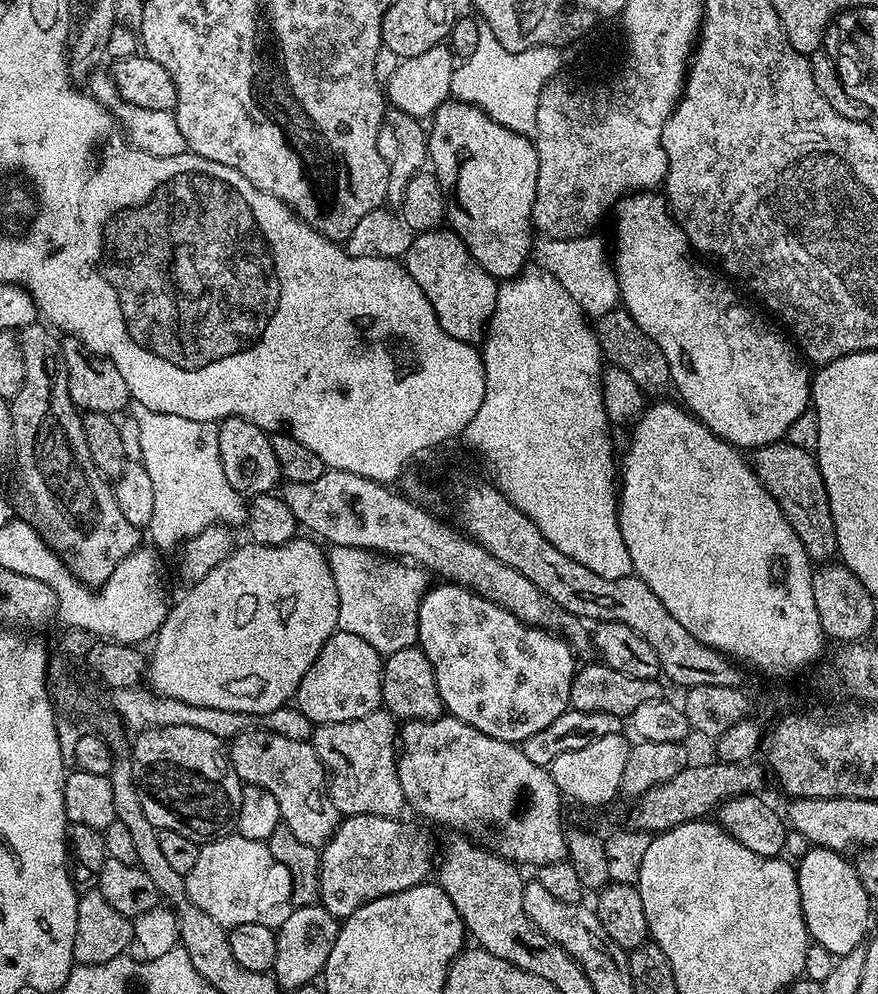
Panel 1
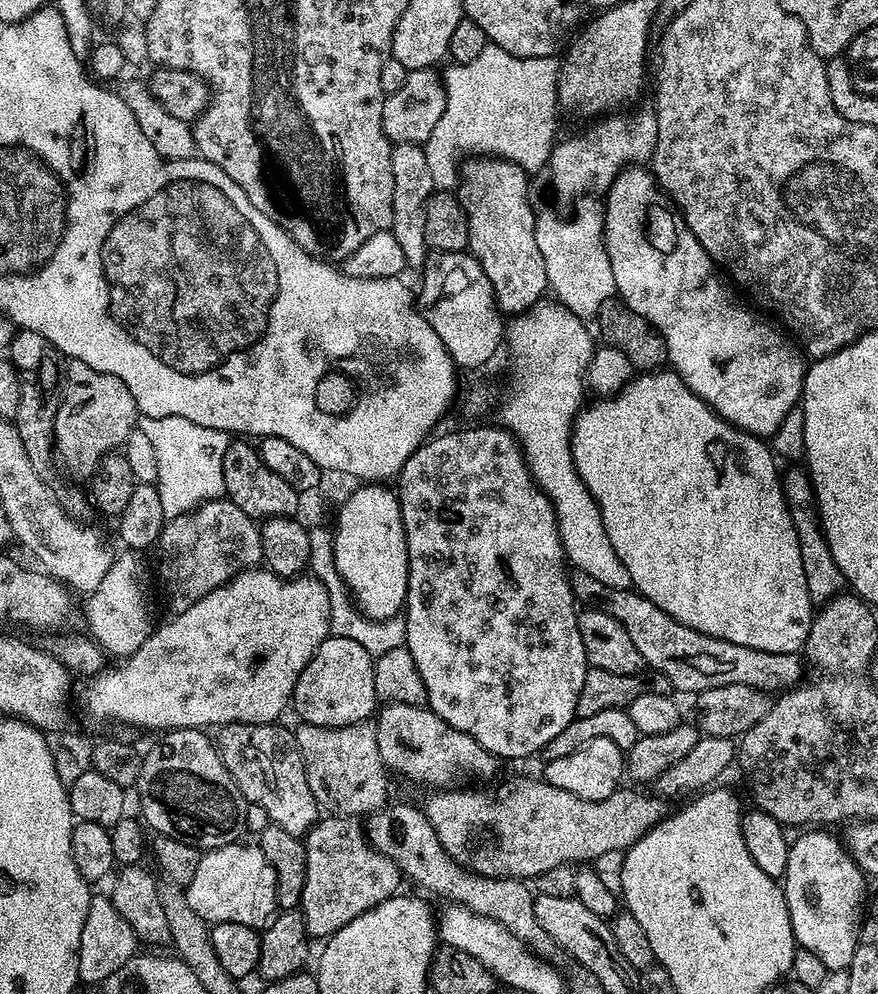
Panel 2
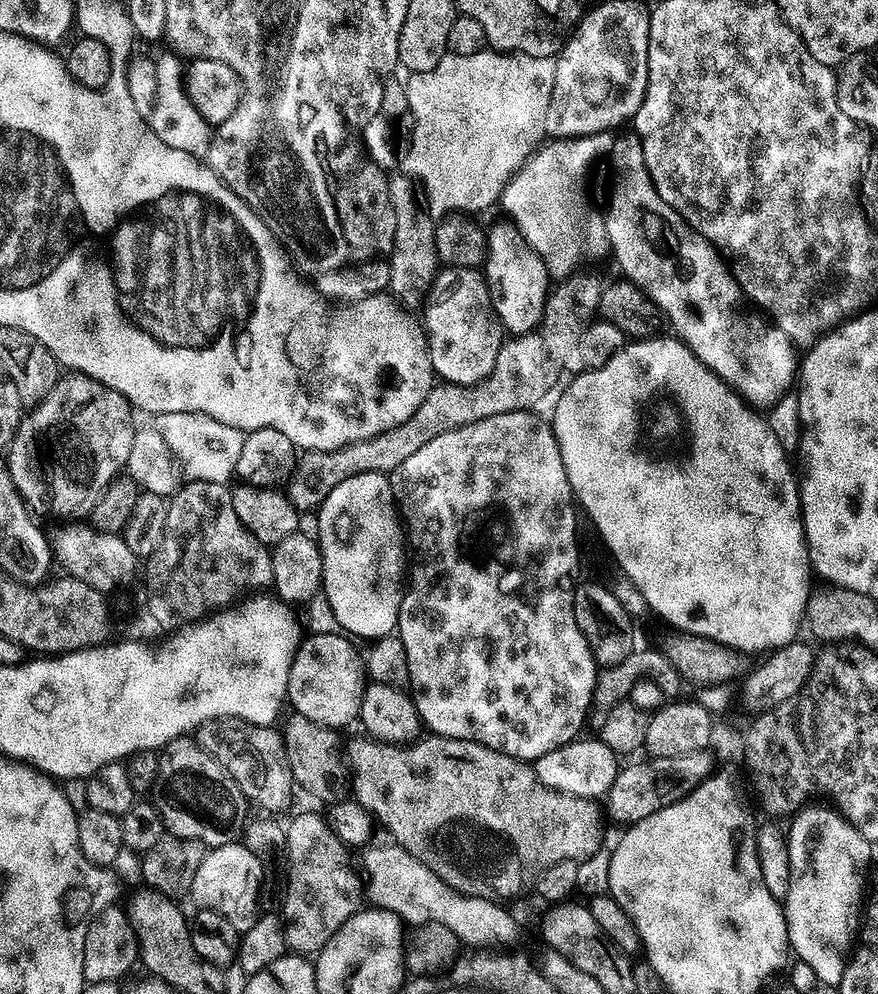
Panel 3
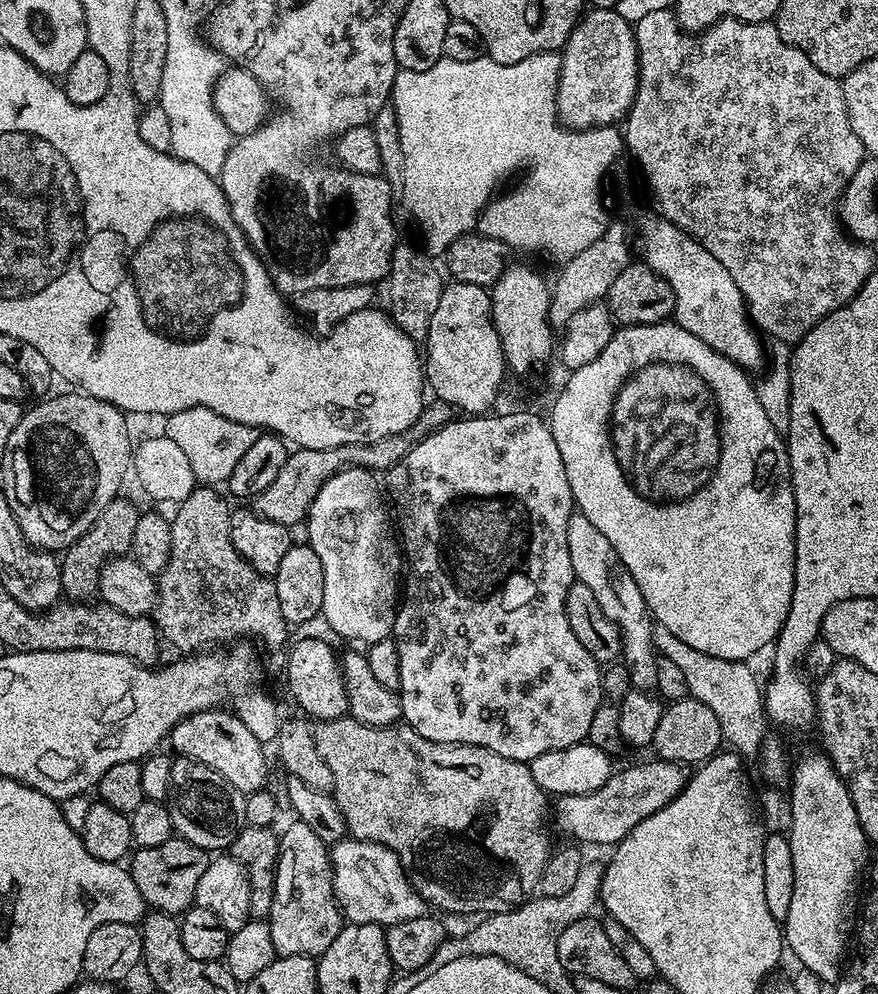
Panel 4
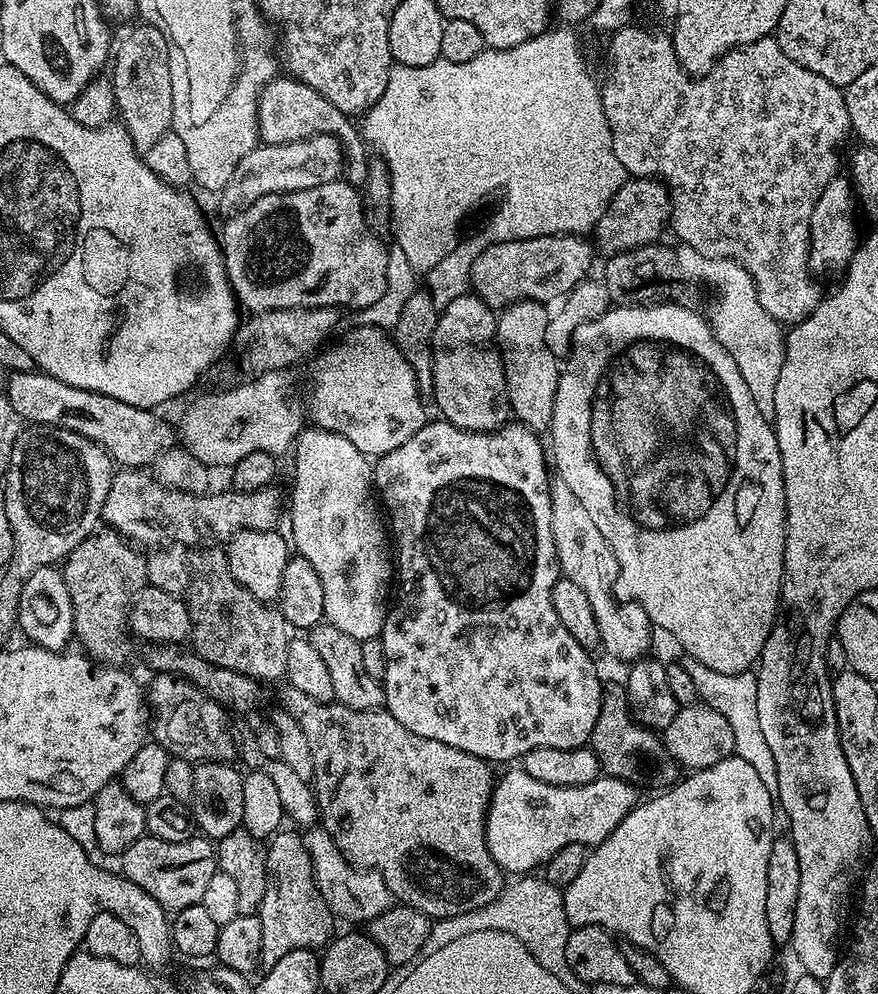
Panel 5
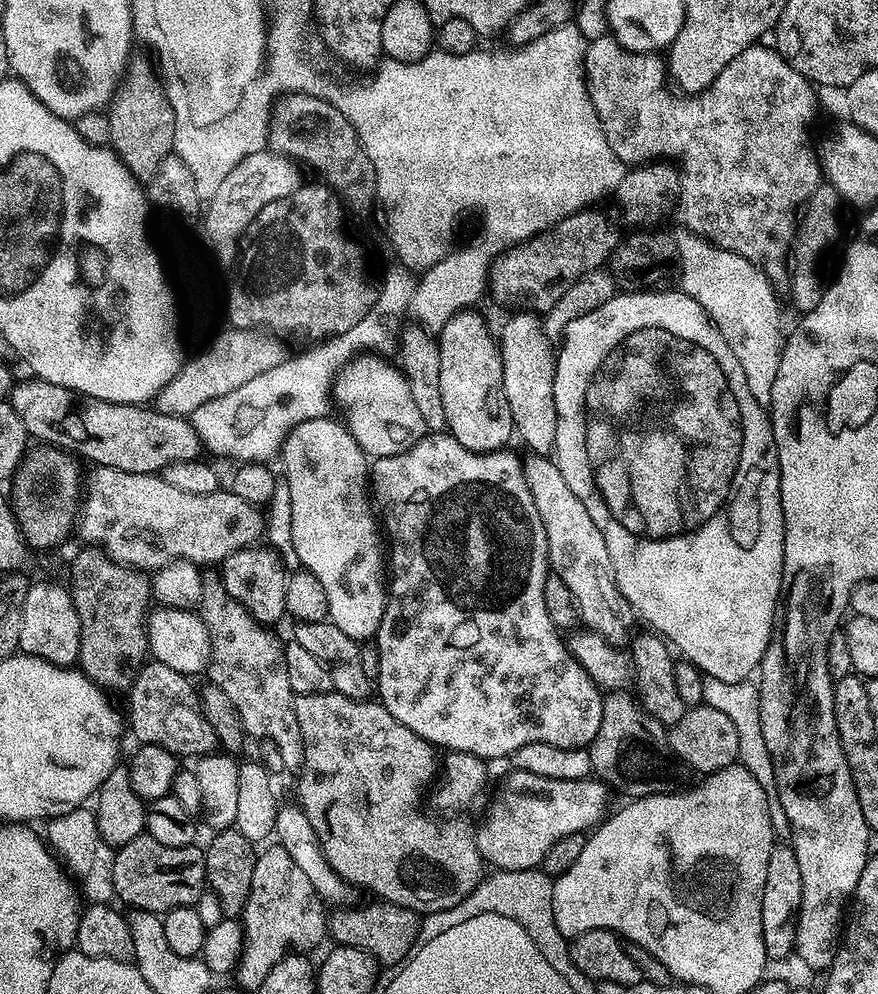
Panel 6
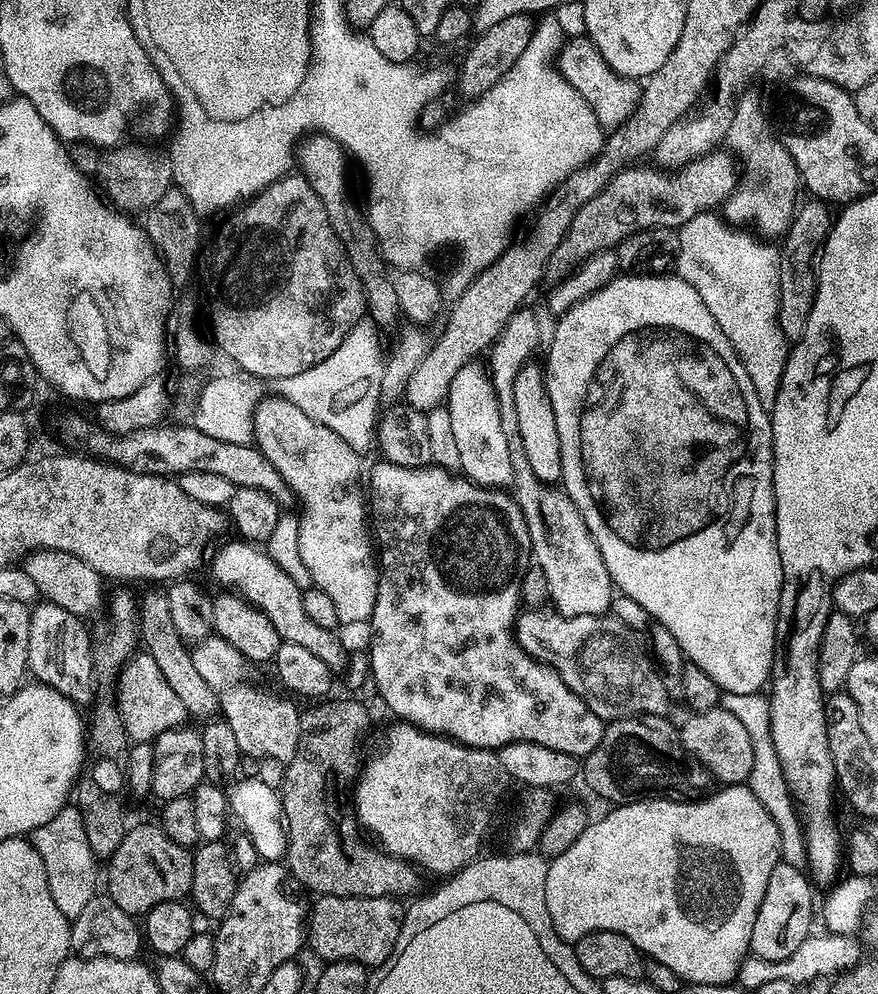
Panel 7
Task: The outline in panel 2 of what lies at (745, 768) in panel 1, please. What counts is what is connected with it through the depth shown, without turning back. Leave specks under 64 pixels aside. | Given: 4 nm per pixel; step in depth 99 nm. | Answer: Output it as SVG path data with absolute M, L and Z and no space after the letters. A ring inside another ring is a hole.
M528 776L504 780L493 792L487 792L484 788L460 787L433 791L433 796L422 804L423 812L428 816L449 858L479 876L507 880L528 882L546 870L554 870L554 866L594 862L602 854L610 854L610 850L624 852L637 844L654 825L661 824L670 812L661 797L655 794L647 796L627 786L617 788L610 798L601 800L583 800L566 790L558 790L558 786L550 786L542 778L531 780Z

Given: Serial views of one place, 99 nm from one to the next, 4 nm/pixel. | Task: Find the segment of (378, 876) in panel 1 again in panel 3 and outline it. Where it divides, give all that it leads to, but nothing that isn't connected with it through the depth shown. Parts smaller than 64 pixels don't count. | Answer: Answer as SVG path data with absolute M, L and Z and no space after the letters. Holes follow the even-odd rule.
M300 812L292 821L287 821L286 831L288 889L284 892L282 911L284 936L293 953L315 954L354 913L361 911L366 900L366 884L348 857L350 848L323 815Z

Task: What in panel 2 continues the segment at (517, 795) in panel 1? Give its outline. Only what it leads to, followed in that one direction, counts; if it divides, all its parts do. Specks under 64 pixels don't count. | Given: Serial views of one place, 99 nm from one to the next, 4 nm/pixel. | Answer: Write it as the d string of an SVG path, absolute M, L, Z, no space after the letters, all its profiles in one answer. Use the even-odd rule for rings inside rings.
M385 703L375 713L374 723L378 754L382 754L385 768L416 784L433 784L433 789L444 790L457 783L456 776L490 778L500 766L499 759L470 738L470 734L454 730L427 706Z

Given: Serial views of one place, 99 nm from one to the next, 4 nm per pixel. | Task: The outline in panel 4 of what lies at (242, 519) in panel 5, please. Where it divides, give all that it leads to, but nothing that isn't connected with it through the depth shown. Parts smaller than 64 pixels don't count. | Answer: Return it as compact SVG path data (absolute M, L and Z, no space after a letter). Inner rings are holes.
M432 402L421 410L420 416L412 423L406 434L387 436L369 444L343 444L337 448L322 450L296 448L289 451L286 466L278 470L278 478L274 478L274 482L270 482L270 486L266 486L266 490L262 490L262 494L254 498L254 510L260 516L265 516L267 520L285 526L293 526L292 524L298 523L299 520L301 523L307 517L314 498L318 496L318 490L322 490L322 486L331 476L338 474L344 468L366 468L376 474L387 473L389 468L393 468L412 449L415 441L438 430L453 419L453 416L454 409L451 404Z

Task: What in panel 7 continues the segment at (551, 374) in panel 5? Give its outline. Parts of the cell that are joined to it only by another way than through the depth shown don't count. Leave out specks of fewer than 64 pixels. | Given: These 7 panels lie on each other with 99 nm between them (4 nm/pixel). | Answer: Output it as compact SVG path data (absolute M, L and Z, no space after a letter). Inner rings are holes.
M529 362L518 370L514 378L514 410L518 414L518 432L522 436L523 449L526 450L534 474L547 484L561 483L562 442L558 442L558 422L554 422L554 406L550 402L548 381L543 367Z

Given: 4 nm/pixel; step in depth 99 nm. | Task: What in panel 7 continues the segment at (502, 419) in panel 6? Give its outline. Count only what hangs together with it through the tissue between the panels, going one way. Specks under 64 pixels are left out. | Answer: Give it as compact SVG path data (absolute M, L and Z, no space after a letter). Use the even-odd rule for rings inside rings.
M468 363L458 370L458 374L454 374L446 406L450 410L450 423L458 446L459 471L476 484L498 489L511 485L509 451L506 447L506 434L502 434L498 398L492 377L483 363Z

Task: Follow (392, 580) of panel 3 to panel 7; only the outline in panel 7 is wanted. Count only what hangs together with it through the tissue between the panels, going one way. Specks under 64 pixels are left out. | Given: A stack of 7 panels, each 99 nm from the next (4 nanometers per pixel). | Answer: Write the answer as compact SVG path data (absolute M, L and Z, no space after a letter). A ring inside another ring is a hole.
M283 398L261 400L254 414L255 447L282 474L292 487L295 499L304 509L298 512L300 529L297 532L297 554L309 572L311 583L330 597L334 610L338 610L340 624L360 624L371 621L374 602L378 594L378 556L374 551L374 540L370 535L370 520L366 515L366 496L362 491L361 453L356 452L330 426L316 424L298 406Z

